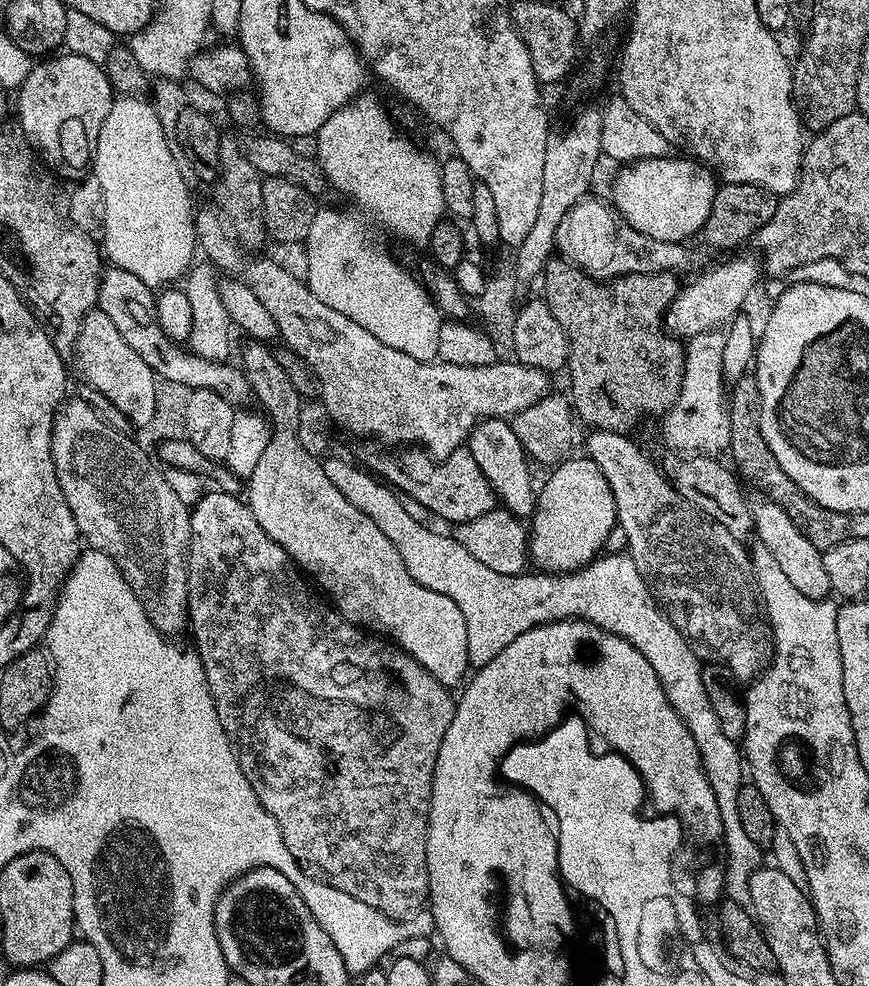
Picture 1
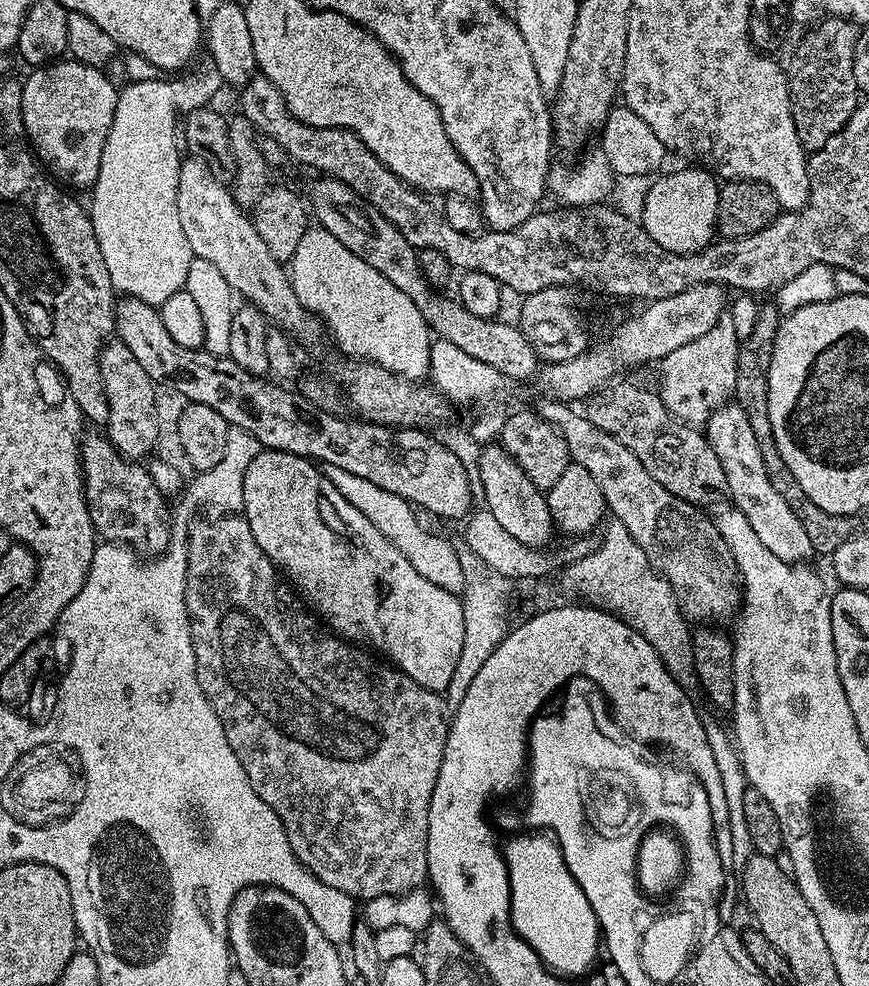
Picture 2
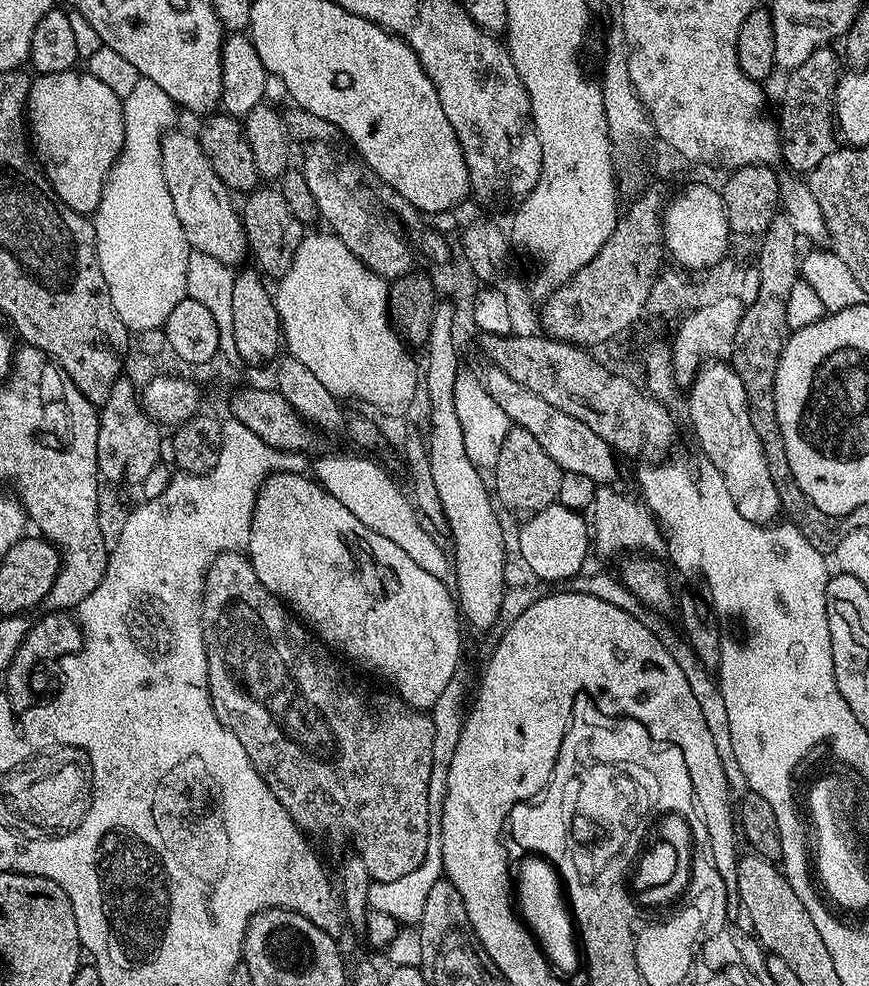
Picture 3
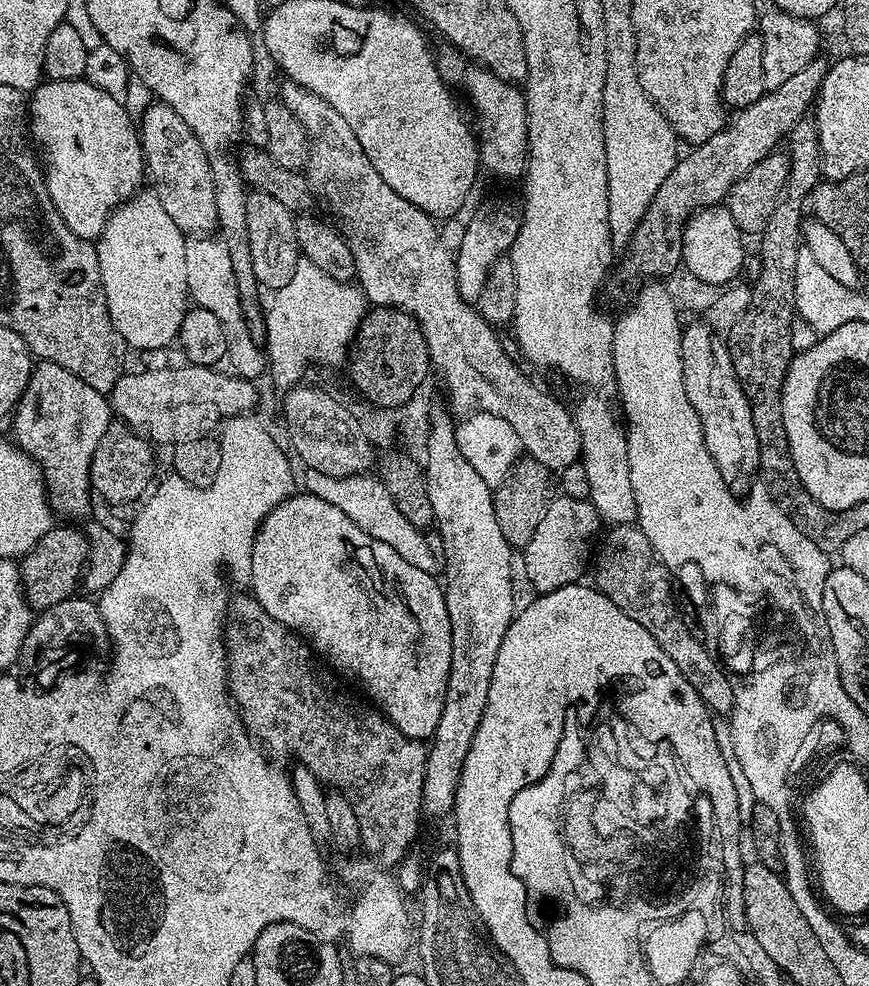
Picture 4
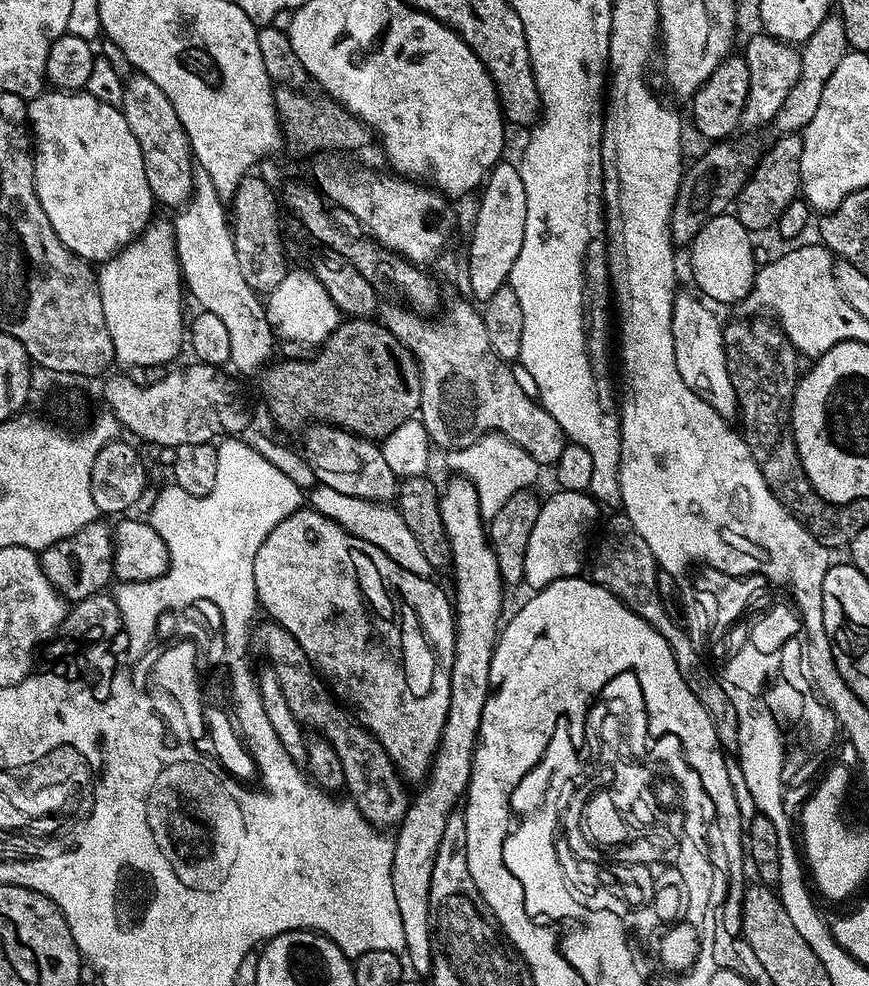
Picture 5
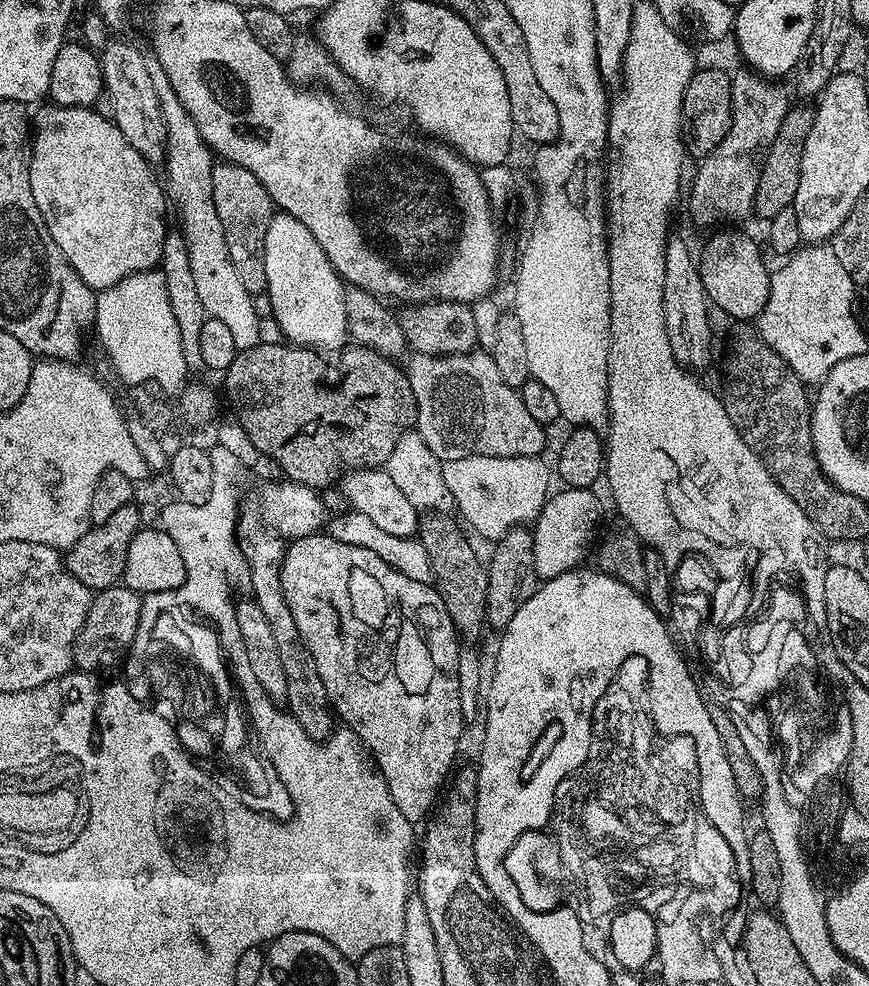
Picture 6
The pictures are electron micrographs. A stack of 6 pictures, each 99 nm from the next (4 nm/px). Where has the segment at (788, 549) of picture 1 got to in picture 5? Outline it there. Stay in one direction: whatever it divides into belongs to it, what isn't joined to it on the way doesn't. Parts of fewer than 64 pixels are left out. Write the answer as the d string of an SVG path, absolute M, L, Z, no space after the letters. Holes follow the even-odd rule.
M680 290L674 298L670 330L674 334L674 358L678 362L678 374L682 374L682 382L686 382L686 386L690 386L694 394L698 394L703 400L710 402L714 410L718 410L723 420L732 422L737 419L738 409L734 382L730 382L726 366L724 324L707 308L709 305L695 291L692 292Z

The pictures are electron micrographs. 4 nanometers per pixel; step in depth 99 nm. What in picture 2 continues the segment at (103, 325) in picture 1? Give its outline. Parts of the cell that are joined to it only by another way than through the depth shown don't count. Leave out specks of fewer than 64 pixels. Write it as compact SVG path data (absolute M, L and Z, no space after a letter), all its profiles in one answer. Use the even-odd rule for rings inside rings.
M119 340L109 341L105 345L100 356L100 369L106 402L110 402L106 435L121 456L133 462L143 461L143 456L160 440L160 412L156 409L157 385L153 384L134 354Z

